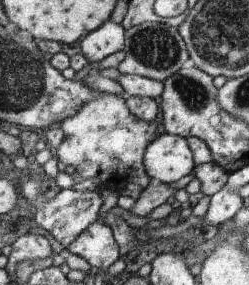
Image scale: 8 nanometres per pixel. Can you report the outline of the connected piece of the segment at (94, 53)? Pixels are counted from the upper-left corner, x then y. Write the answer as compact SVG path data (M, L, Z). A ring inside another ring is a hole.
M113 20L106 21L101 28L91 32L81 40L79 51L87 61L98 61L123 51L124 27Z

